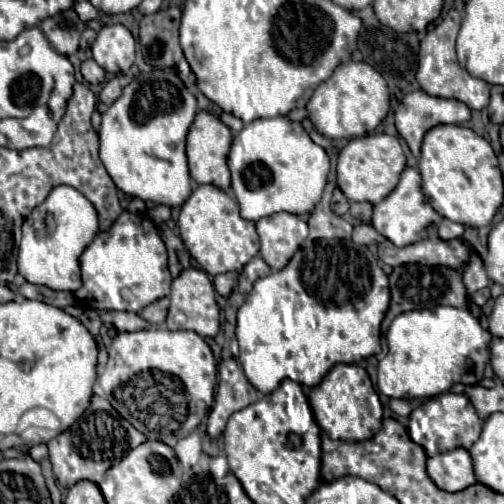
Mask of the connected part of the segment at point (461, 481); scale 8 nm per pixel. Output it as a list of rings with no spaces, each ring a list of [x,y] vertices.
[[[462,447],[430,457],[426,471],[430,479],[444,491],[462,491],[476,483],[470,453]]]

